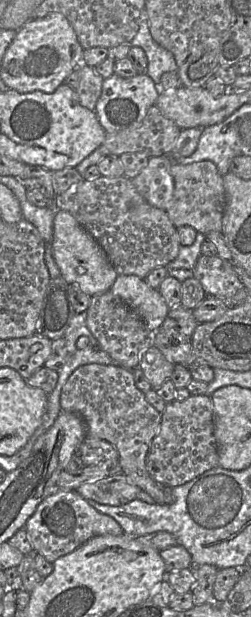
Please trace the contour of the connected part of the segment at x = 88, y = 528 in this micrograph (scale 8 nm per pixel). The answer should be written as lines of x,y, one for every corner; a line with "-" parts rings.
57,491
45,498
26,522
25,530
34,554
42,555
52,564
91,538
102,535
120,536
124,533
116,520
97,511
76,491

